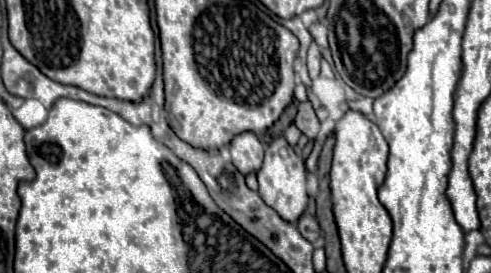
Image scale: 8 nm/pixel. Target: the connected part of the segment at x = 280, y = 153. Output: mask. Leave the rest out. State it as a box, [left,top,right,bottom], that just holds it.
[257,137,309,223]

